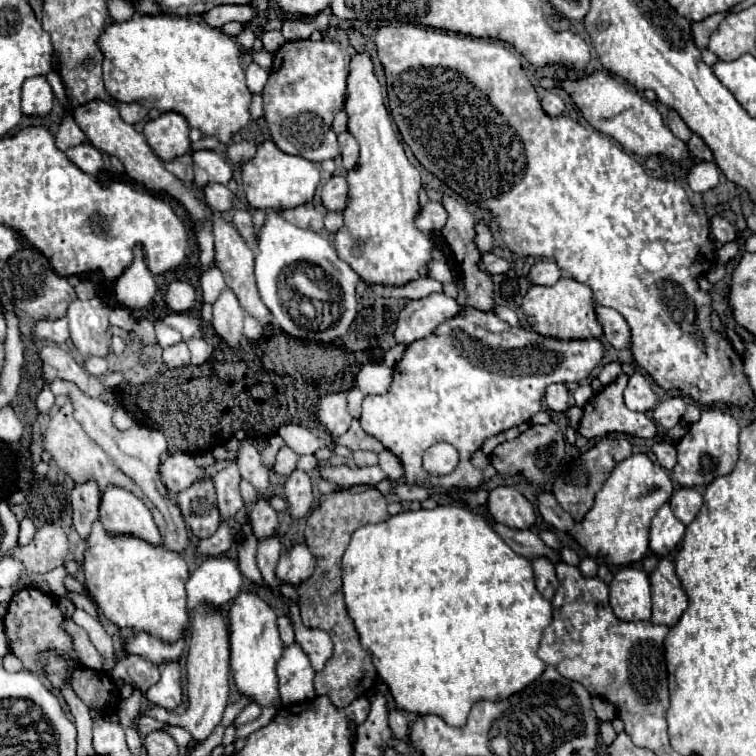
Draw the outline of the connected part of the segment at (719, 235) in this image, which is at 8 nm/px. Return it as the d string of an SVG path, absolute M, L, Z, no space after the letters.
M713 216L710 220L711 238L714 241L728 243L737 239L734 227L725 219Z

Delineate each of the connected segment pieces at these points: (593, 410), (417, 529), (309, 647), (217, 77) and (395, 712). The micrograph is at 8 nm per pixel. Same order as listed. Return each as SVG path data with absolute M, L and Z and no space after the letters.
M621 373L611 385L603 387L583 407L583 419L581 419L581 425L577 429L583 437L591 439L591 437L601 437L605 433L627 433L627 435L635 435L635 437L643 437L643 439L653 439L657 435L655 423L645 413L635 413L635 411L627 409L627 405L623 401L623 389L625 389L627 381L629 381L629 377L625 373Z
M449 503L449 505L437 505L435 509L419 509L419 511L403 511L393 517L389 517L383 523L377 525L365 525L359 527L351 543L343 555L343 565L341 565L341 589L343 589L343 599L349 611L349 617L355 623L355 629L359 633L361 647L371 655L373 665L379 673L379 677L389 685L393 699L397 701L399 709L417 713L417 715L439 715L443 717L449 725L461 727L465 725L465 719L479 699L489 699L489 701L503 701L511 697L513 693L521 691L529 683L533 683L545 669L545 663L539 659L537 649L541 641L543 629L551 621L551 603L535 589L533 581L533 567L531 563L517 555L487 523L481 515L471 513L463 505Z
M271 589L275 593L275 597L279 597L287 607L289 607L289 619L293 621L293 629L295 629L295 639L301 645L301 649L307 653L311 665L315 671L321 671L327 663L327 659L331 659L333 655L333 641L329 637L329 633L325 633L323 629L309 629L301 623L299 617L299 607L295 601L283 597L277 589Z
M135 15L131 21L109 25L99 37L99 49L103 51L103 79L109 95L123 103L141 103L147 109L159 109L161 113L179 113L185 121L199 129L205 137L215 137L227 145L233 137L251 121L251 91L245 85L245 71L241 49L235 39L221 29L211 29L205 23L177 17L177 15Z
M391 709L391 711L389 711L389 725L391 725L395 737L399 737L399 739L407 737L409 725L407 725L407 721L405 721L405 717L401 715L399 709Z

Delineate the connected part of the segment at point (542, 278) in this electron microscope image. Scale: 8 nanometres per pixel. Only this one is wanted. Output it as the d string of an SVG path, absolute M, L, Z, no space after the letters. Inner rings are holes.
M547 259L547 261L535 263L529 269L527 281L533 285L555 285L559 277L561 277L561 269L557 267L557 263L553 259Z

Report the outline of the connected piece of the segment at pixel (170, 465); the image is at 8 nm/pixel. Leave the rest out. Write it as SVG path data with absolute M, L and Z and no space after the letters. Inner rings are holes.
M169 455L165 461L161 461L159 465L159 477L161 477L161 485L165 485L165 489L169 493L179 493L183 489L187 489L193 481L203 479L207 475L201 473L201 467L195 463L195 459L191 455Z

